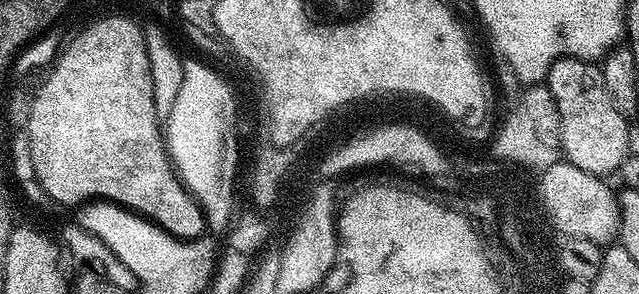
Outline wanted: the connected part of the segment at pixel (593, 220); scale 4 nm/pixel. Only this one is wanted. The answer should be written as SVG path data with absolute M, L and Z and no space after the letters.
M553 164L542 174L539 183L539 200L548 223L562 236L587 238L602 246L608 245L617 235L619 208L614 189L609 189L605 183L602 177L593 176L587 170L579 170L579 166L574 164Z

